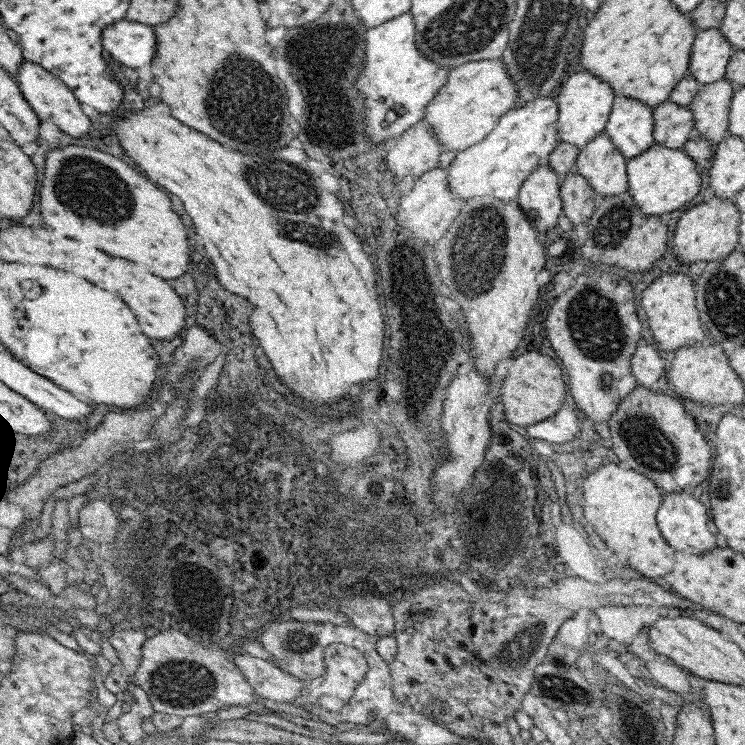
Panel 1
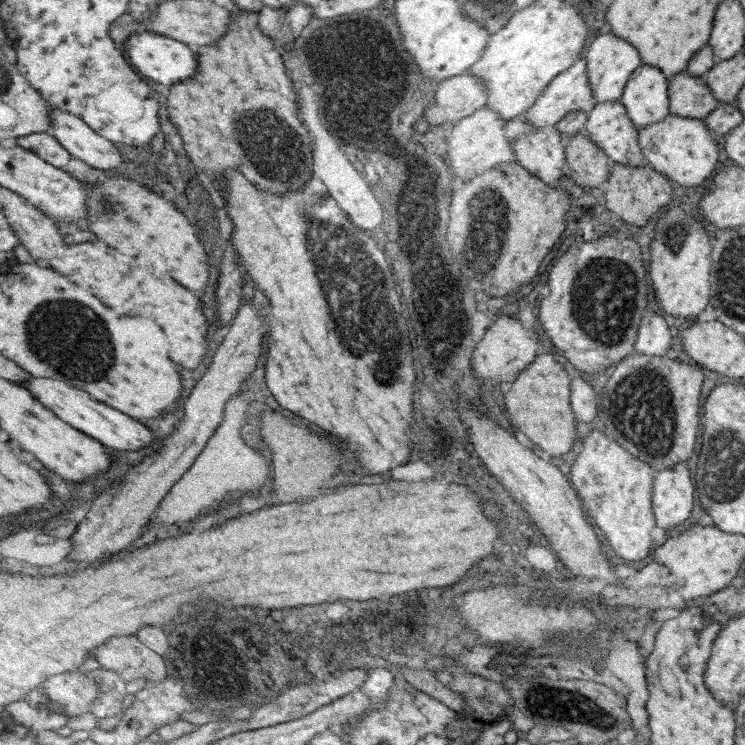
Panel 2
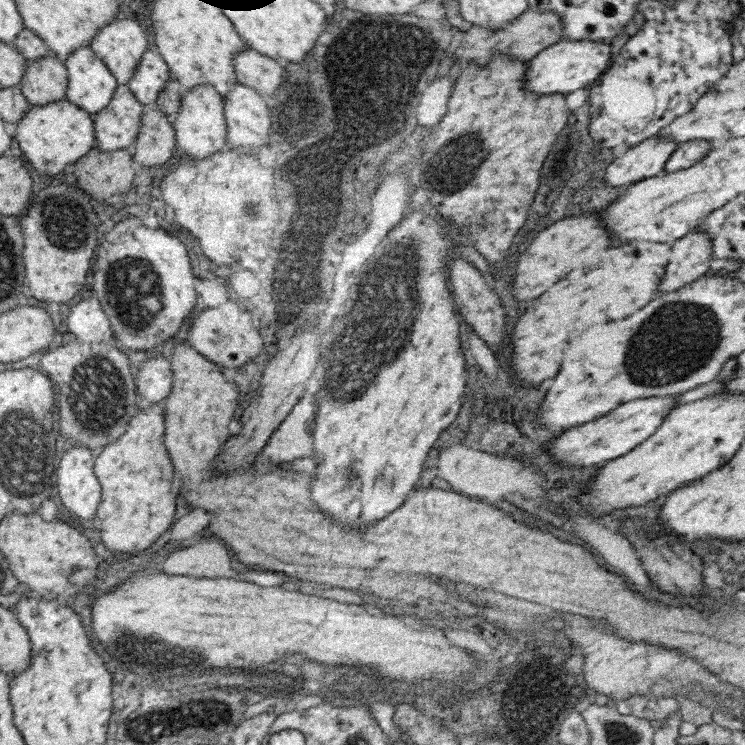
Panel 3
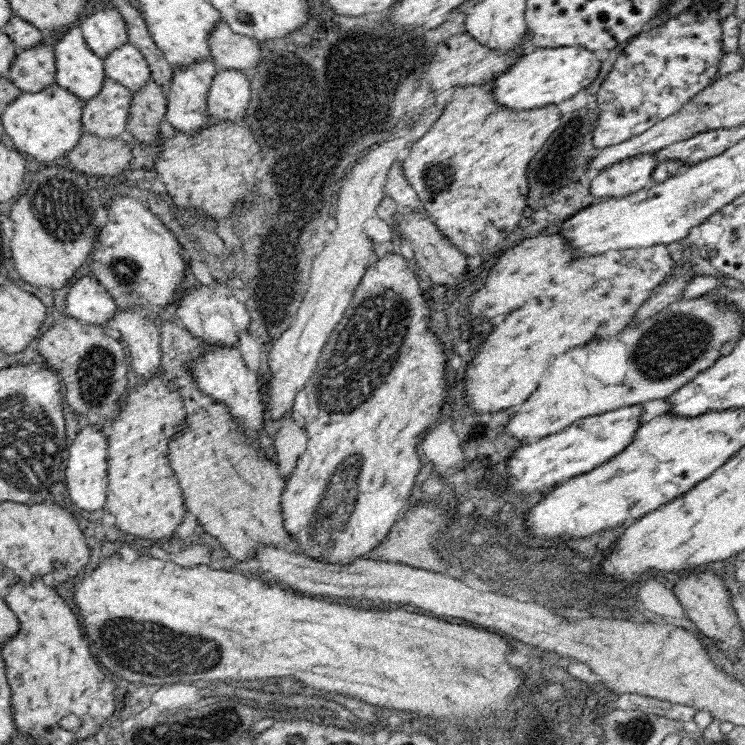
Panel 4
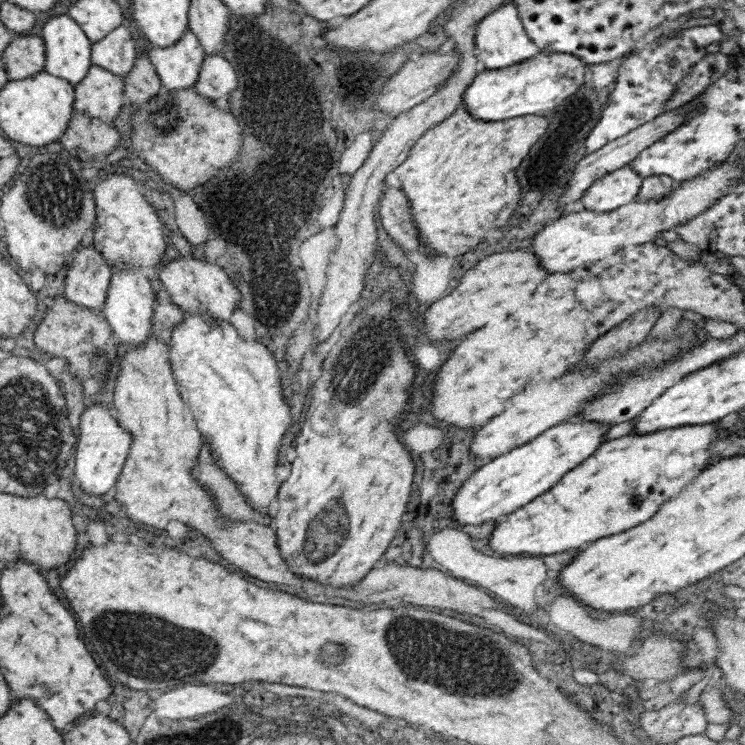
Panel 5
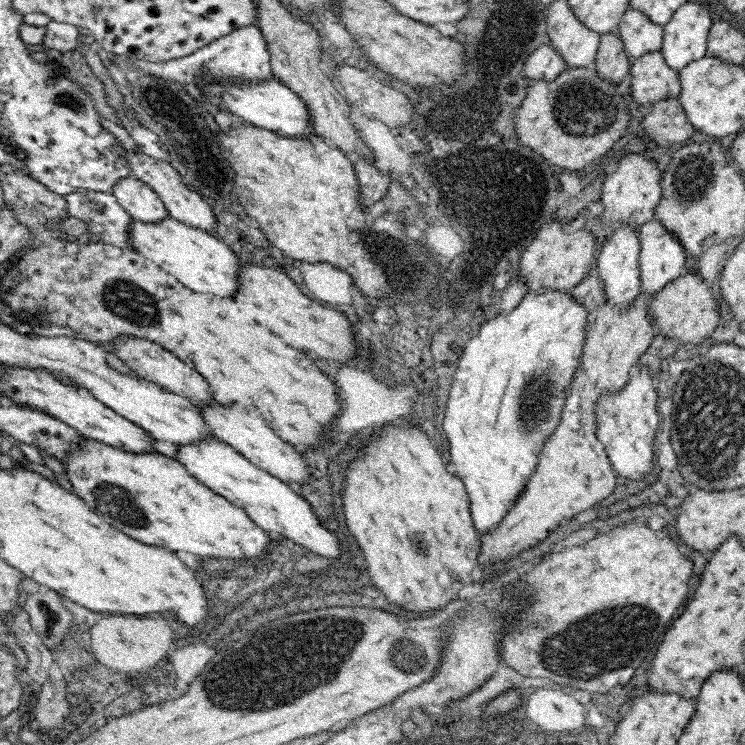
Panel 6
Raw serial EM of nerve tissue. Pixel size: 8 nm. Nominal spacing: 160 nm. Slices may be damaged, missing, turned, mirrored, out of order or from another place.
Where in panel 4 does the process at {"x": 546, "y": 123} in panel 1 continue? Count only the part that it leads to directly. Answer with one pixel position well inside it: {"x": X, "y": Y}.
{"x": 126, "y": 65}

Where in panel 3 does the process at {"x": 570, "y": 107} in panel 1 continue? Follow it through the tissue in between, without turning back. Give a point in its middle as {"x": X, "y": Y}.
{"x": 120, "y": 44}

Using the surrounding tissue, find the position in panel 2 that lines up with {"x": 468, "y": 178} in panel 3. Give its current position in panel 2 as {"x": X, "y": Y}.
{"x": 276, "y": 178}

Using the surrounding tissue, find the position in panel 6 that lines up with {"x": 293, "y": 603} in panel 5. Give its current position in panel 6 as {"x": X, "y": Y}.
{"x": 451, "y": 603}

